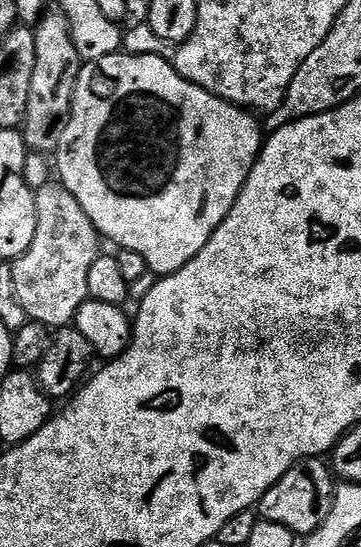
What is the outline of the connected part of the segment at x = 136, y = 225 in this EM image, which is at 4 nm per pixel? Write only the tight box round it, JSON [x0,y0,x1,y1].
[56,50,264,278]

